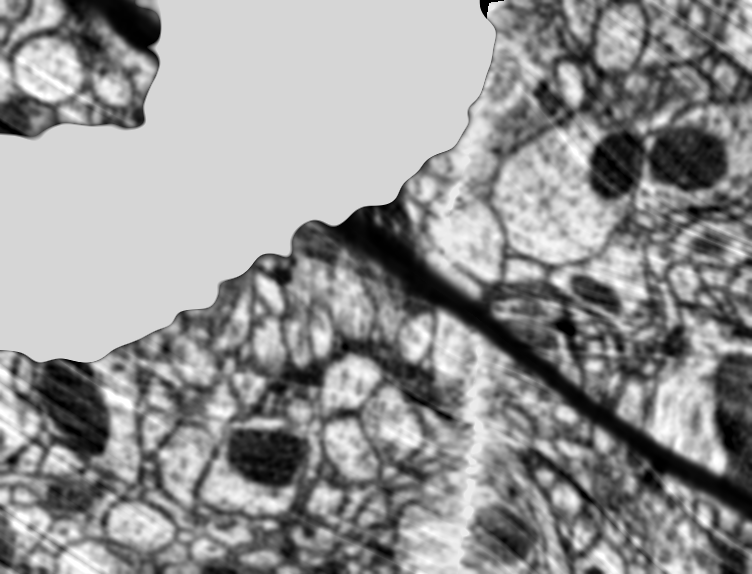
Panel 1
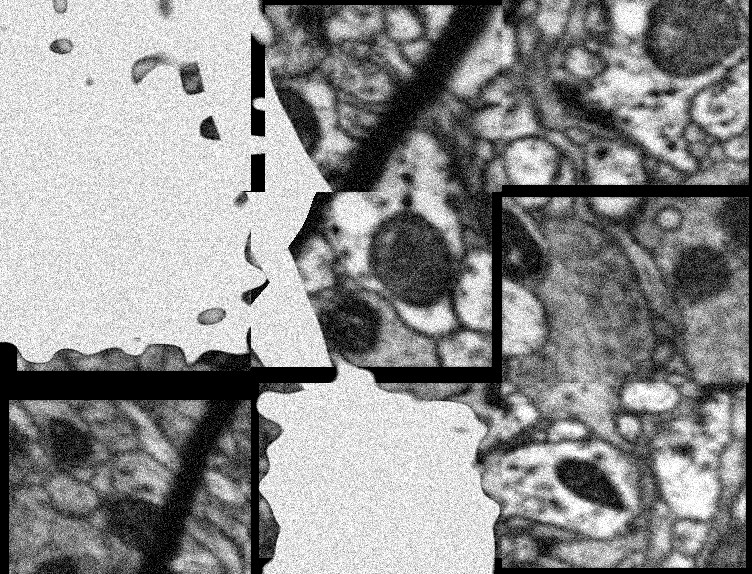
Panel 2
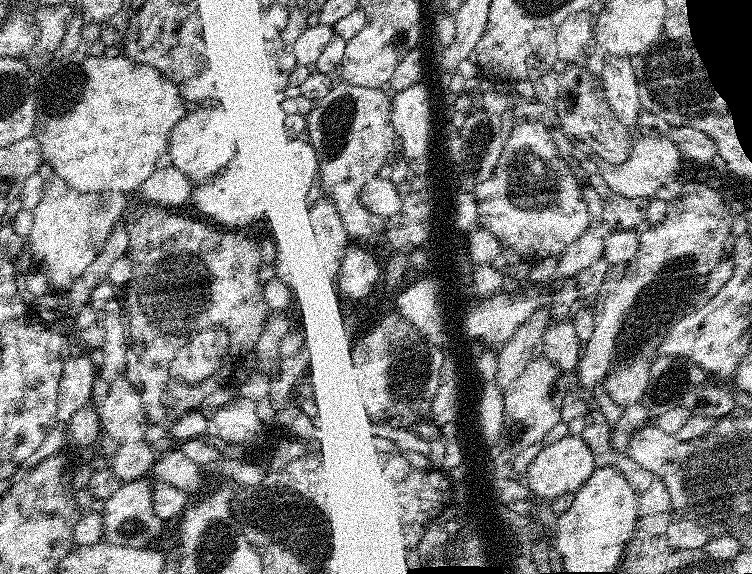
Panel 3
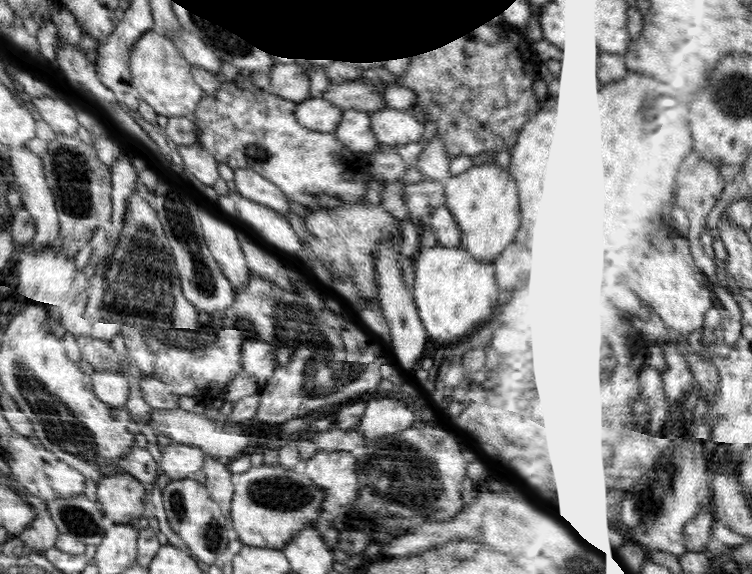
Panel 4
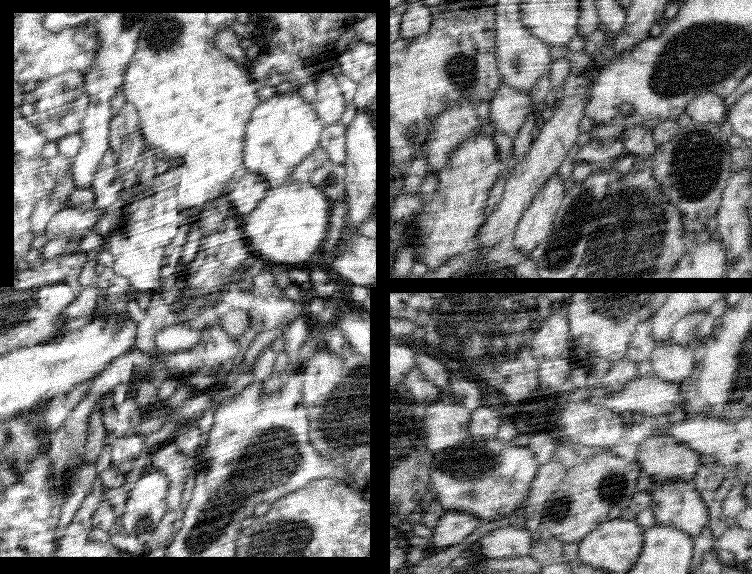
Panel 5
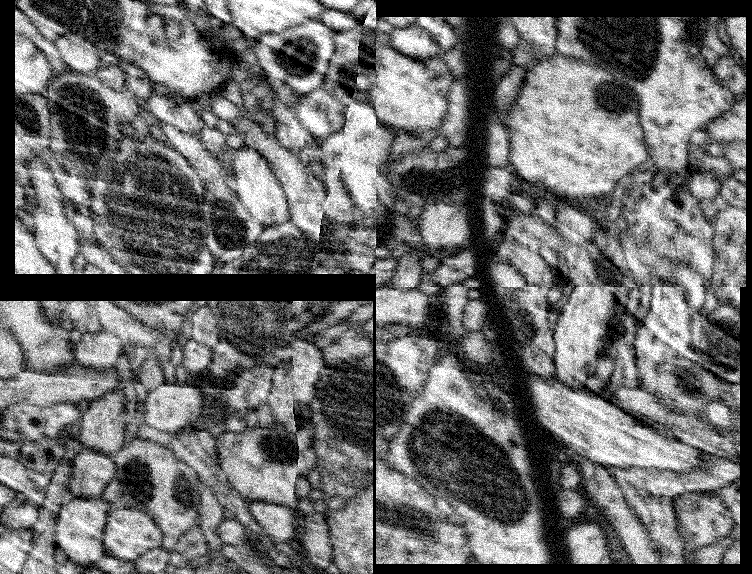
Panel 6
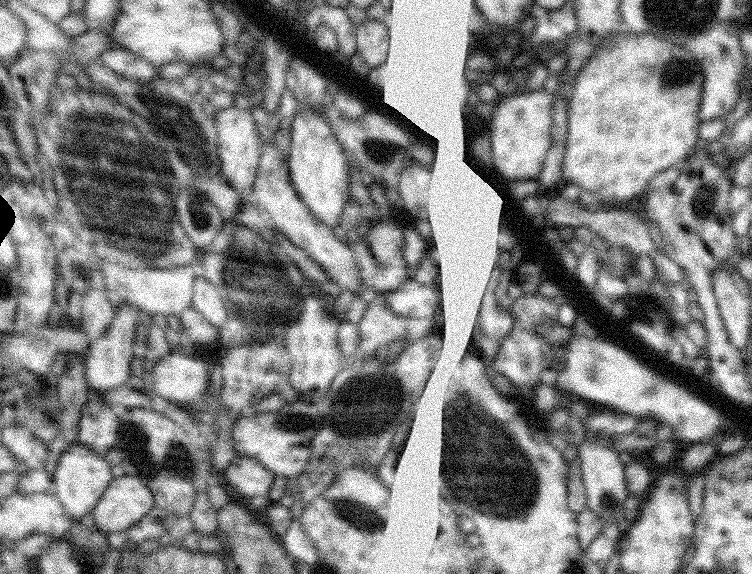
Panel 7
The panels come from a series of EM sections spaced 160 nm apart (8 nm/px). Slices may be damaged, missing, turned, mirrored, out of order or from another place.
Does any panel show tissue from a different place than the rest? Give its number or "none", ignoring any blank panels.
2

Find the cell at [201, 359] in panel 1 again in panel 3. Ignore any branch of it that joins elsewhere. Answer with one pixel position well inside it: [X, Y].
[512, 360]

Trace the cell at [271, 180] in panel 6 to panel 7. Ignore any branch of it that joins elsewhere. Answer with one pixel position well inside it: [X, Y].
[239, 148]

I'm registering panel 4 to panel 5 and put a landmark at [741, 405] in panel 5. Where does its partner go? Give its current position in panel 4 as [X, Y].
[51, 427]

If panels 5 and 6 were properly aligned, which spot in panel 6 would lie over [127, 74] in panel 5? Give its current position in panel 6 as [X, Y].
[641, 139]

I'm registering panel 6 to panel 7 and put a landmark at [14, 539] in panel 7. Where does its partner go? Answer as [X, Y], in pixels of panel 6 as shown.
[11, 566]

